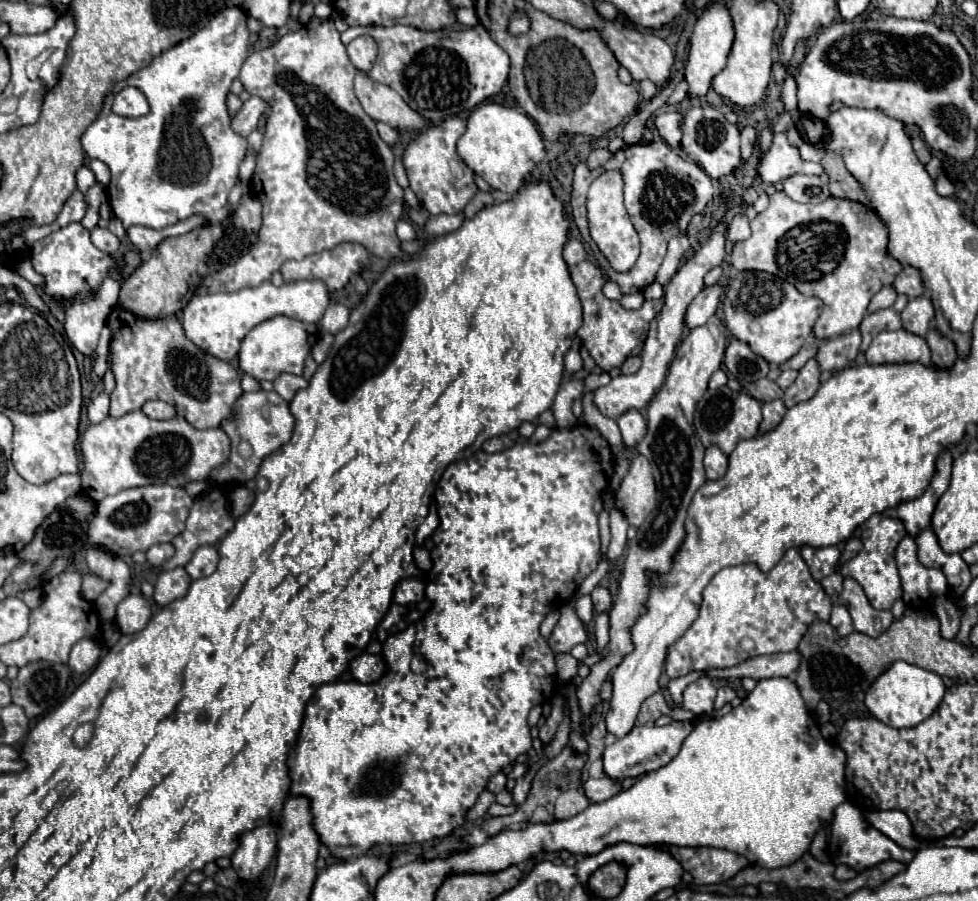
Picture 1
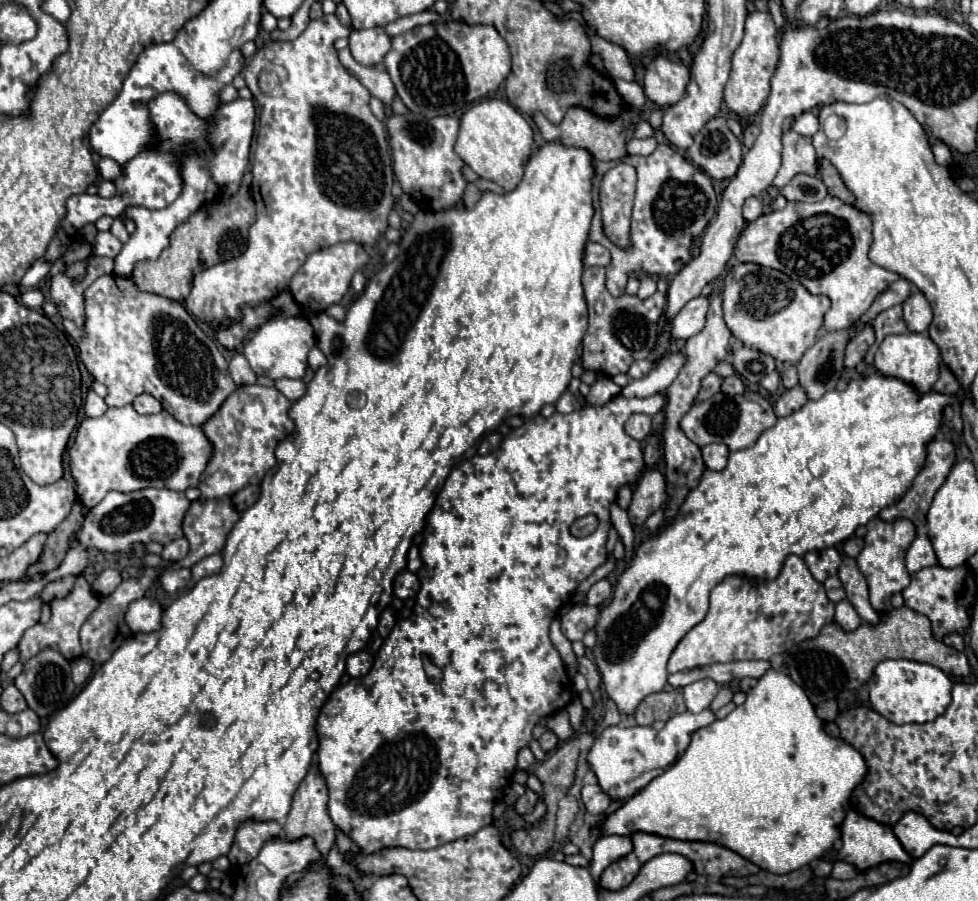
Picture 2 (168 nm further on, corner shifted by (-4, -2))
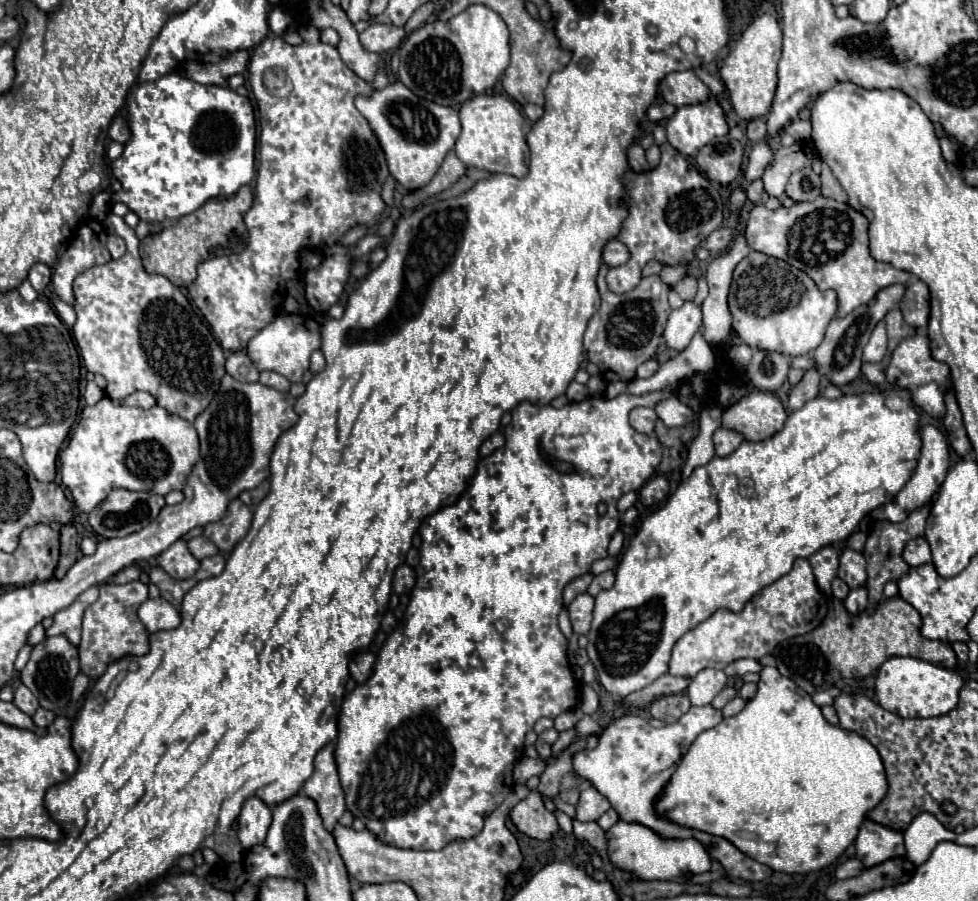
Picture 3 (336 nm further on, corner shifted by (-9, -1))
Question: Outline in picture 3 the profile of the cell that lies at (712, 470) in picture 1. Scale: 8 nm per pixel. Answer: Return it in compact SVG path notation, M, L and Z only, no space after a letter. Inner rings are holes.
M718 428L714 432L714 446L716 446L716 456L730 456L740 444L742 444L742 434L738 432L730 432L730 430L722 430Z

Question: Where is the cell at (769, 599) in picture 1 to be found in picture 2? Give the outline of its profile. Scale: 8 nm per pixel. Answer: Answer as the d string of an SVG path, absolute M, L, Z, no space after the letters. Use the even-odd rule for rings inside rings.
M789 555L781 569L781 575L775 581L757 581L757 579L743 579L743 577L727 577L711 591L711 605L707 617L695 625L675 647L669 657L667 671L677 673L683 669L695 669L713 663L729 663L739 659L769 659L771 655L785 653L793 643L801 643L805 639L817 637L825 623L831 623L835 615L835 603L831 603L825 595L821 583L813 579L805 561L797 555Z

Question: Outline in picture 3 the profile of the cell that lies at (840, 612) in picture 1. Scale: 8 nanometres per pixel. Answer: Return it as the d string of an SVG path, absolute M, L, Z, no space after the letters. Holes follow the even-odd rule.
M856 588L856 590L850 590L850 594L848 594L848 598L844 600L844 606L846 606L846 610L852 614L852 616L858 616L860 612L864 612L864 608L866 608L866 604L868 604L868 592L866 592L866 588Z

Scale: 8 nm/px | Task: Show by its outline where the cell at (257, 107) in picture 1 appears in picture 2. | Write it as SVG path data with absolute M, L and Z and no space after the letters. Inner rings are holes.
M165 91L151 99L147 103L149 119L155 127L157 143L143 149L139 155L135 155L131 161L127 161L121 169L121 177L115 179L117 195L111 199L103 197L91 197L87 193L73 195L67 201L67 221L81 229L87 223L95 223L99 217L119 217L127 207L147 207L147 209L163 209L171 205L181 189L183 189L183 177L181 177L181 161L185 155L199 153L205 149L211 153L207 169L213 177L213 181L223 191L223 197L231 197L237 193L243 173L249 167L249 145L253 139L253 123L255 123L255 105L247 99L235 99L231 103L223 103L211 119L197 117L183 95Z

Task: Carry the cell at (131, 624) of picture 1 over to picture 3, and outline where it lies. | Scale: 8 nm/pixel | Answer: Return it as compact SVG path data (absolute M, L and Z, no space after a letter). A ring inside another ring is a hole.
M148 598L140 608L138 608L138 618L146 626L148 632L160 632L160 630L172 630L180 624L180 614L178 610L166 602L164 598Z

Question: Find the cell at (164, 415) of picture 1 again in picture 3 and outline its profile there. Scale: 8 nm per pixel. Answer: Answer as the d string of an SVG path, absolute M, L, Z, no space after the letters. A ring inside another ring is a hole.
M134 392L132 396L128 396L126 400L120 400L116 404L128 404L128 406L140 406L140 408L152 408L156 404L154 396L148 392Z

